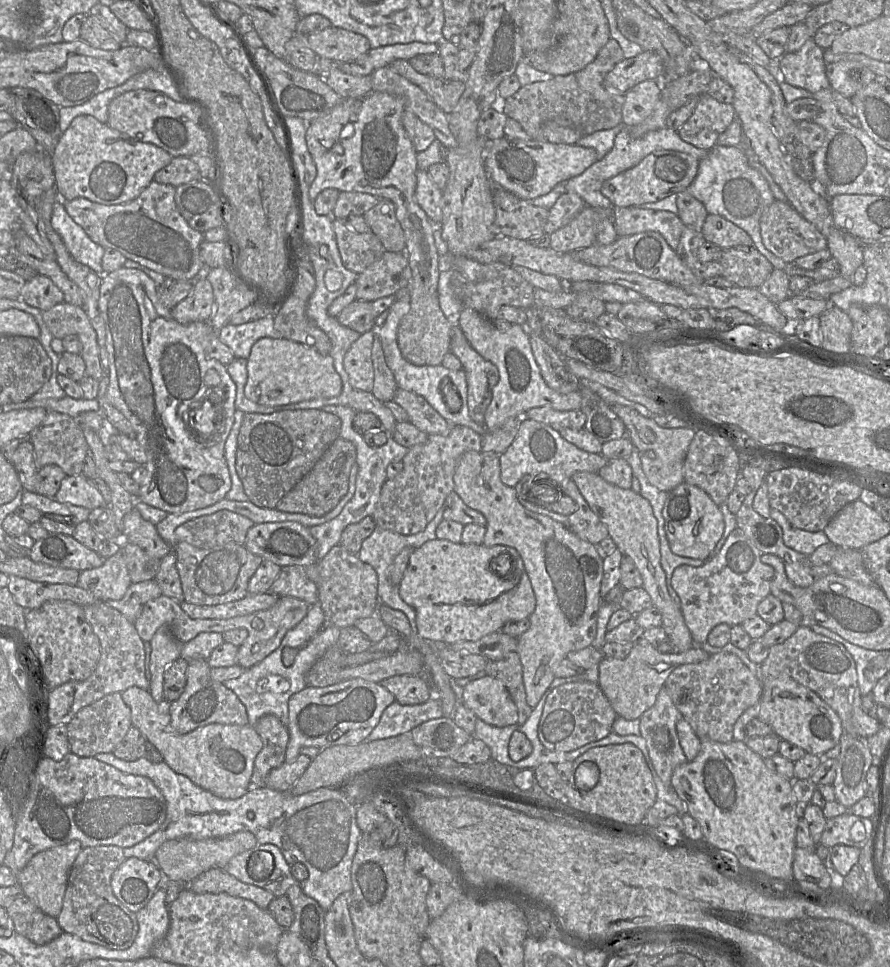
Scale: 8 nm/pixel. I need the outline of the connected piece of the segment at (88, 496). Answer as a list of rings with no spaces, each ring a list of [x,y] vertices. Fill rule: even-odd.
[[[82,474],[67,475],[62,480],[54,499],[60,503],[72,504],[89,510],[106,506],[100,491]]]

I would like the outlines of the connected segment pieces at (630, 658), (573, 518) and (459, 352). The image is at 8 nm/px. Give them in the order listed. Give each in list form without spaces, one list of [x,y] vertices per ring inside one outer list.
[[[639,639],[633,644],[629,655],[624,659],[603,657],[598,665],[598,685],[618,715],[626,720],[639,719],[651,708],[661,688],[664,686],[670,673],[683,664],[700,663],[709,658],[710,654],[694,646],[681,653],[660,653],[651,644]]]
[[[571,479],[565,480],[560,485],[560,488],[563,493],[575,501],[577,510],[573,514],[562,515],[552,510],[538,507],[539,514],[548,516],[563,524],[581,539],[597,546],[603,539],[609,536],[607,527],[592,511],[577,485]]]
[[[452,325],[450,351],[460,360],[466,374],[469,415],[477,424],[484,425],[493,389],[499,381],[498,369],[470,345],[458,325]]]

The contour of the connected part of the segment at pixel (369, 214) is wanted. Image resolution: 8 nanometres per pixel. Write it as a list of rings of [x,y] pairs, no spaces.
[[[381,198],[374,207],[363,214],[363,218],[386,251],[405,251],[404,232],[396,218],[395,206],[391,200]]]

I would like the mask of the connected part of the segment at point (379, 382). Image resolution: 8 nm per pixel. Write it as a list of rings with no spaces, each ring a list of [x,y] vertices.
[[[375,334],[372,344],[374,385],[372,394],[381,402],[393,400],[398,389],[393,373],[387,366],[379,337]]]

